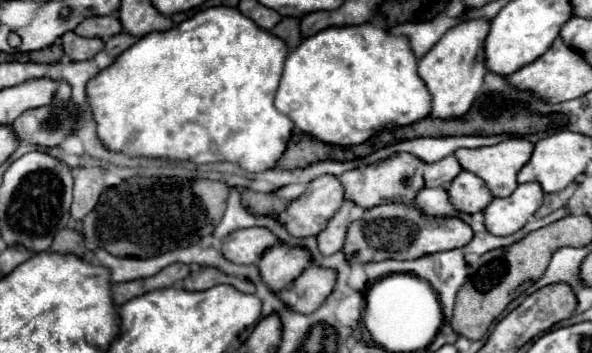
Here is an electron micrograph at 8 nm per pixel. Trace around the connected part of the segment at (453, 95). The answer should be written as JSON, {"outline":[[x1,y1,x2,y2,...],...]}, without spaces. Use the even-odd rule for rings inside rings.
{"outline":[[474,19,462,21,452,27,420,61,418,75,426,83,432,97,430,117,434,119,456,119,462,117,472,101,476,99,482,79,486,75,484,67,484,39,488,35,488,21]]}

